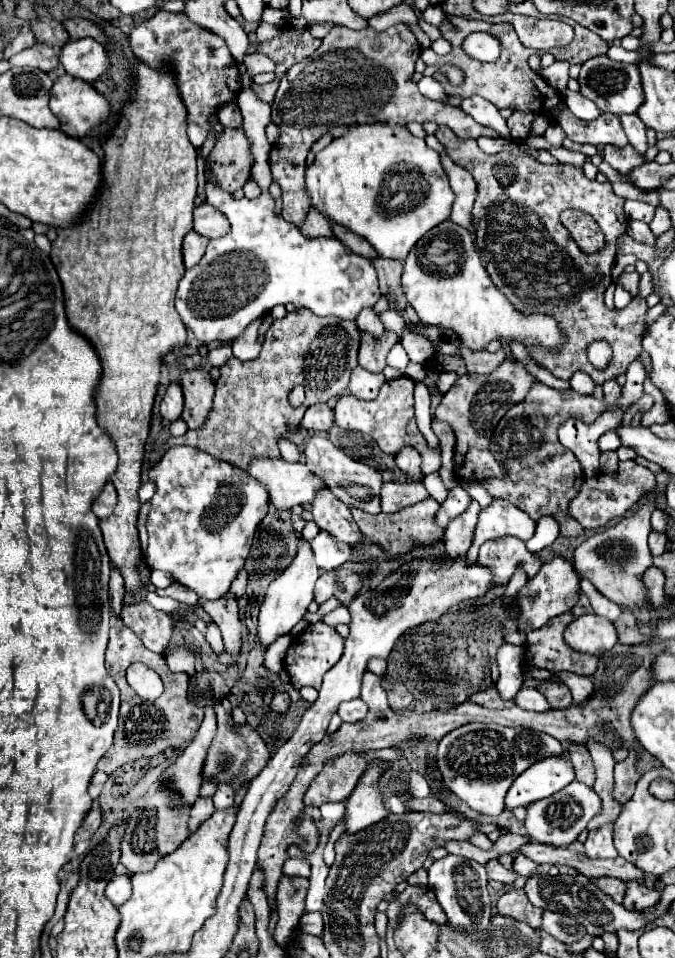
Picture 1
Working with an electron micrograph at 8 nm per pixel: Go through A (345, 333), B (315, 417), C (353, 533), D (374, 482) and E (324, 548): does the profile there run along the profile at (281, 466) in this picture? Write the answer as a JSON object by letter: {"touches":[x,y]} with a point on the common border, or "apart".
{"A":{"touches":[261,455]},"B":"apart","C":{"touches":[315,494]},"D":{"touches":[312,472]},"E":"apart"}

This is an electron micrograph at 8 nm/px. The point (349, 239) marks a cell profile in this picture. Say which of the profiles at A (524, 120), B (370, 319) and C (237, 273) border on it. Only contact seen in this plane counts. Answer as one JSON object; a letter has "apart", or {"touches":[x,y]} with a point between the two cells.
{"A":"apart","B":"apart","C":{"touches":[352,250]}}

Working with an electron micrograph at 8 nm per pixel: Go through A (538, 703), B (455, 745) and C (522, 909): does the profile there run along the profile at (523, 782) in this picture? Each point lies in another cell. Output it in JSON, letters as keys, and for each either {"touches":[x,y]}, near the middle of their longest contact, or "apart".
{"A":"apart","B":{"touches":[527,768]},"C":"apart"}

